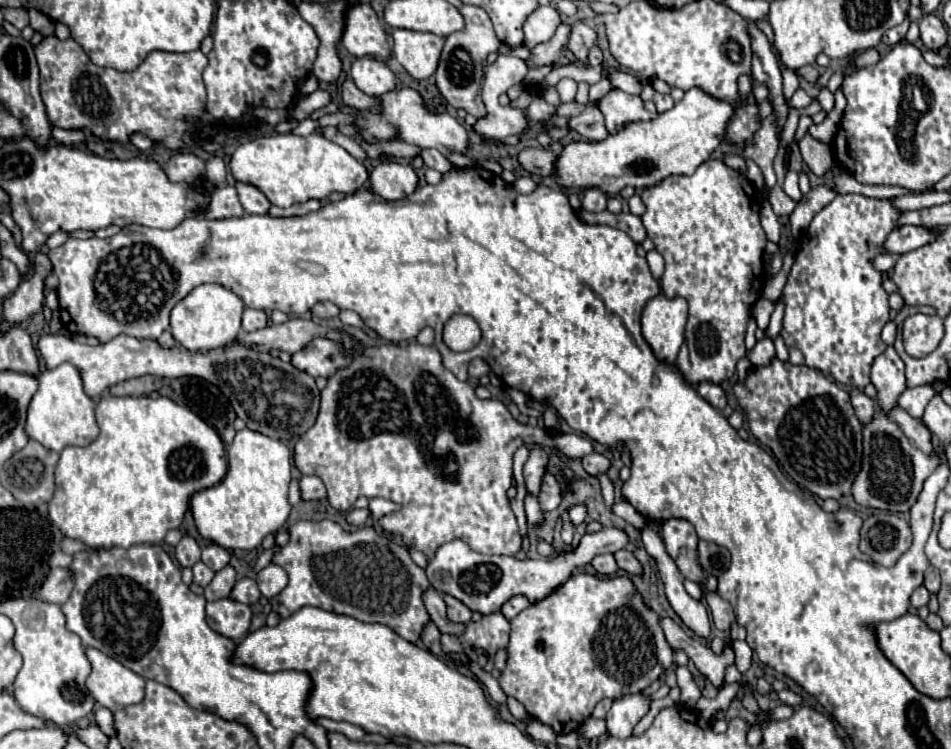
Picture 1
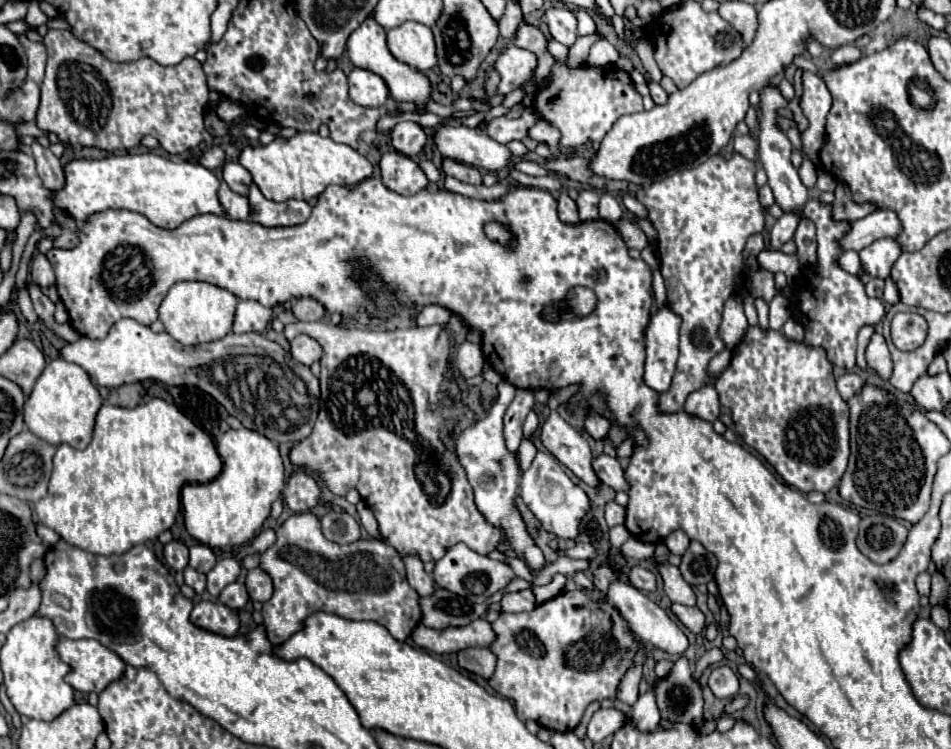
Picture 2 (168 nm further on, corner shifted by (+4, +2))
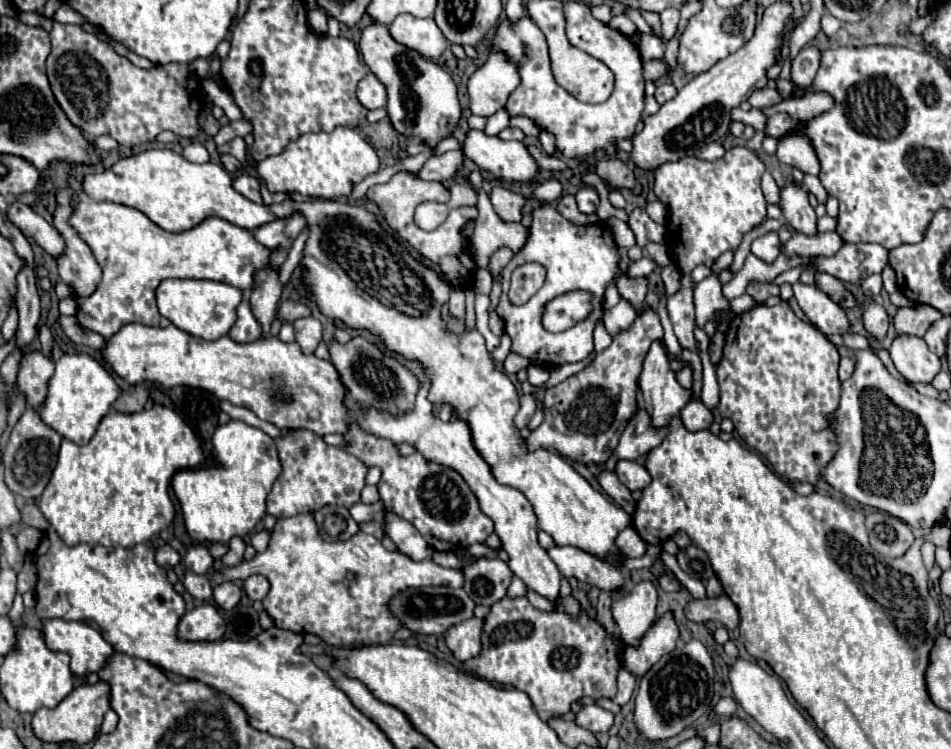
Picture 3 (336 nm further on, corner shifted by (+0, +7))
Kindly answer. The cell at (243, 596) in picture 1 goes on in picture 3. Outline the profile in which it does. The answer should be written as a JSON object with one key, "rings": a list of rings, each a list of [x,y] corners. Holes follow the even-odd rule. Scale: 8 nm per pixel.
{"rings":[[[222,582],[214,590],[214,602],[222,610],[232,610],[240,602],[242,594],[242,588],[238,588],[234,582]]]}

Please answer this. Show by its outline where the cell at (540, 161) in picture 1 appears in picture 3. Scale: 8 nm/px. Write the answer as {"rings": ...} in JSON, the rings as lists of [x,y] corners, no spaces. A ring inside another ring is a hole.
{"rings":[[[608,158],[608,160],[600,160],[596,162],[596,174],[608,182],[612,188],[632,188],[636,194],[640,192],[640,186],[634,178],[634,172],[628,168],[628,164],[624,164],[618,158]]]}

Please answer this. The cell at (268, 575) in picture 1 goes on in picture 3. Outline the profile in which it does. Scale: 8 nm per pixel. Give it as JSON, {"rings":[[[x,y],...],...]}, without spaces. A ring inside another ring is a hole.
{"rings":[[[250,576],[244,582],[244,592],[250,600],[262,600],[270,590],[270,582],[266,576]]]}

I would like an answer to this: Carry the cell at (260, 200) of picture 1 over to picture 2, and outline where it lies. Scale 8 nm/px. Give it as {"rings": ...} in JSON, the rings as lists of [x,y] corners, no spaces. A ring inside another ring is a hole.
{"rings":[[[224,163],[222,175],[224,175],[224,181],[230,185],[232,191],[238,191],[240,195],[248,195],[252,175],[240,163]]]}

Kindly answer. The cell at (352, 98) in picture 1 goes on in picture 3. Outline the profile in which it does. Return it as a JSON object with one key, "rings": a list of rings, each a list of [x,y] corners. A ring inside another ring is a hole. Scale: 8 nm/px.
{"rings":[[[478,170],[470,172],[470,184],[476,188],[478,193],[478,218],[476,218],[476,228],[470,238],[474,246],[474,258],[480,270],[490,270],[490,258],[496,250],[500,248],[510,248],[512,252],[518,252],[528,234],[526,228],[520,222],[503,222],[496,214],[489,197],[482,190],[482,176]]]}

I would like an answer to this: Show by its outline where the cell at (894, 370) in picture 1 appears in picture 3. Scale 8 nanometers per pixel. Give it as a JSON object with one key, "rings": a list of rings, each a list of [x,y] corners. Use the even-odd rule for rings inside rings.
{"rings":[[[866,304],[864,306],[864,326],[866,326],[866,332],[876,342],[882,342],[886,338],[888,324],[890,324],[890,318],[882,306],[878,306],[878,304]]]}

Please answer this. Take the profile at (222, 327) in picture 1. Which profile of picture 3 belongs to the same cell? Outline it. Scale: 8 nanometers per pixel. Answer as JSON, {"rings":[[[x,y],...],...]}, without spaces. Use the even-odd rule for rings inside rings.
{"rings":[[[164,280],[156,290],[156,300],[160,314],[176,328],[202,340],[218,340],[226,336],[236,322],[236,308],[242,300],[242,292],[214,280]]]}

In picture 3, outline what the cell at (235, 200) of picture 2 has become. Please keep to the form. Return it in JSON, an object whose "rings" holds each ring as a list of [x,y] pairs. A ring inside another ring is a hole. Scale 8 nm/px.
{"rings":[[[242,174],[242,176],[234,178],[232,186],[234,186],[234,190],[240,192],[244,198],[248,198],[248,200],[252,200],[252,202],[256,202],[256,204],[262,202],[262,198],[260,198],[260,184],[258,184],[256,178]]]}

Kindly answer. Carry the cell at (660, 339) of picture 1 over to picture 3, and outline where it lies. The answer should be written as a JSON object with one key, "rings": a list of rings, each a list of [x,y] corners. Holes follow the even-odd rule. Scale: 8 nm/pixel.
{"rings":[[[654,340],[648,354],[646,354],[644,368],[640,374],[640,390],[642,390],[642,396],[646,402],[644,408],[650,412],[654,426],[668,424],[674,416],[680,414],[682,406],[686,406],[686,402],[692,400],[692,389],[682,388],[680,382],[676,380],[676,372],[672,370],[670,358],[668,358],[668,348],[662,340]]]}

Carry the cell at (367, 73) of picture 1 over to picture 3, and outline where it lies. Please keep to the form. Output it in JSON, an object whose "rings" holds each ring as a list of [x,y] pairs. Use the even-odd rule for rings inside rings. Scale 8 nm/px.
{"rings":[[[368,74],[358,84],[358,100],[368,110],[386,106],[386,88],[384,88],[384,84],[374,74]]]}

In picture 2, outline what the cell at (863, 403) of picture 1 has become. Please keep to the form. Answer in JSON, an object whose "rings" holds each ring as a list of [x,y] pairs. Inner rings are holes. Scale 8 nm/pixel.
{"rings":[[[846,371],[844,375],[838,377],[836,387],[838,387],[838,393],[842,395],[842,399],[848,401],[850,395],[854,395],[854,393],[858,391],[858,387],[862,387],[862,383],[864,383],[864,379],[862,379],[858,373],[854,373],[854,371]]]}

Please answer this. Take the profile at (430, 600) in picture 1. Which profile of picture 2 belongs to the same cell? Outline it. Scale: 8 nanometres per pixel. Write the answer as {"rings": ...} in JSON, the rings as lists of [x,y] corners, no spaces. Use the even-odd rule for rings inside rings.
{"rings":[[[416,553],[402,555],[404,567],[406,567],[406,577],[408,583],[418,591],[418,595],[432,595],[432,577],[424,571],[424,563]]]}

